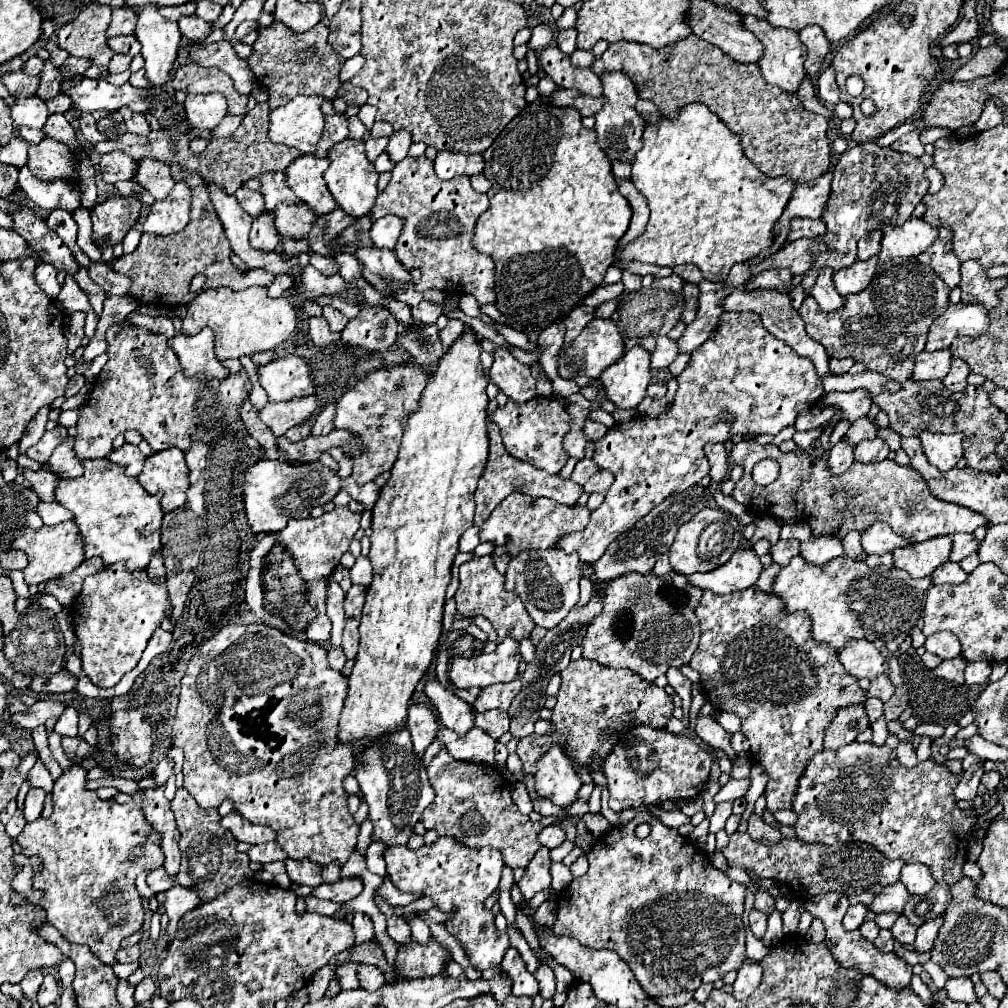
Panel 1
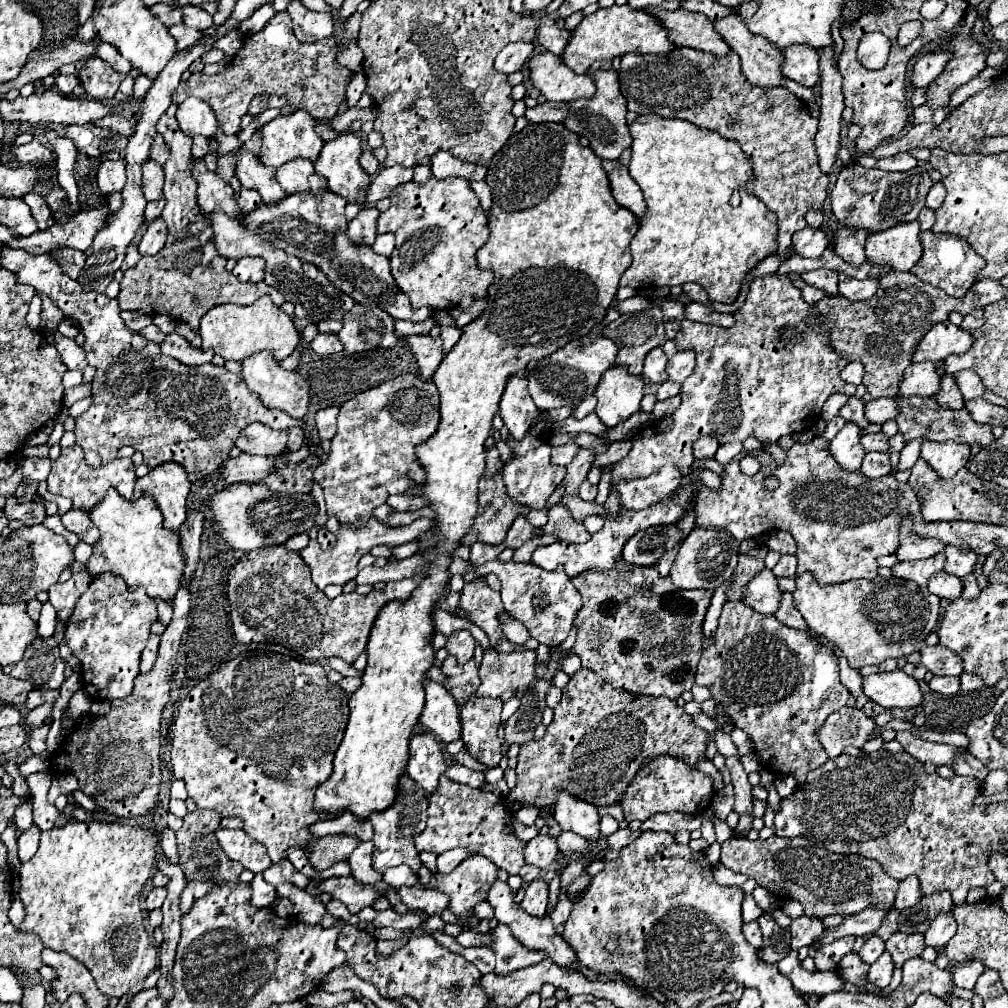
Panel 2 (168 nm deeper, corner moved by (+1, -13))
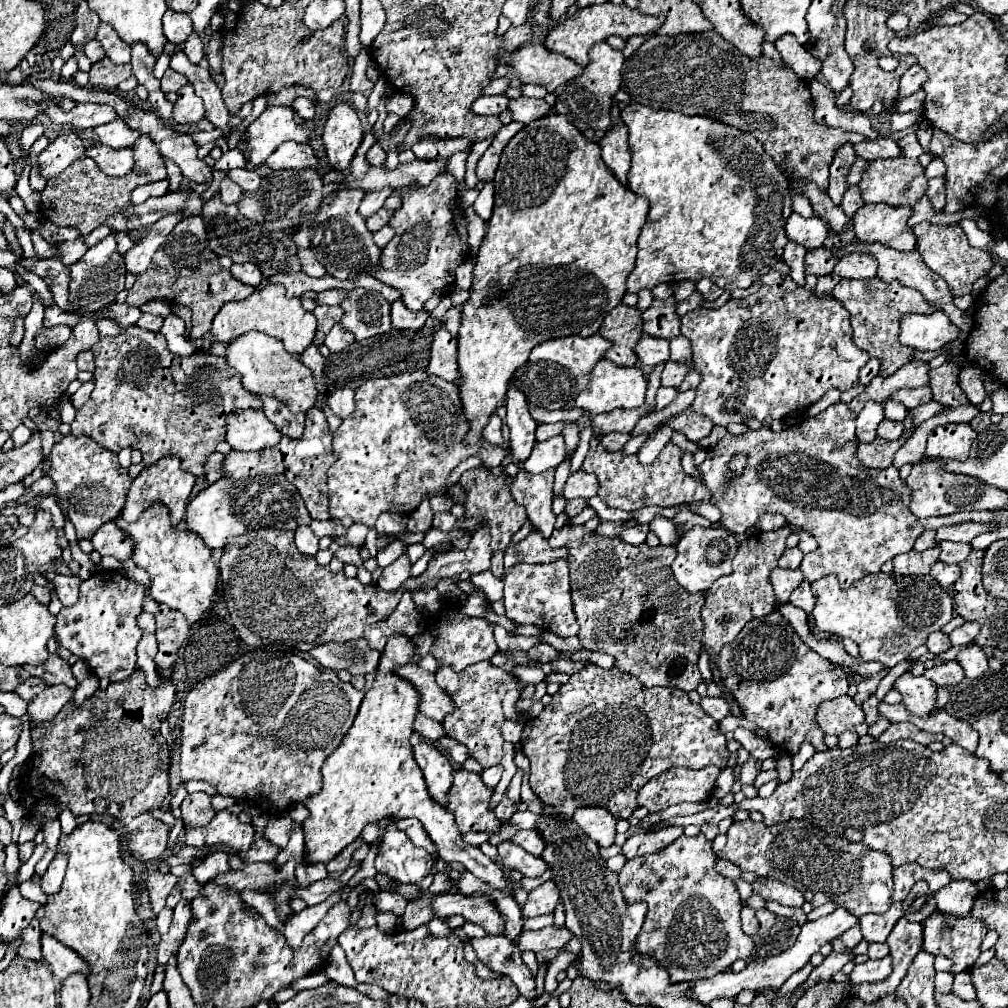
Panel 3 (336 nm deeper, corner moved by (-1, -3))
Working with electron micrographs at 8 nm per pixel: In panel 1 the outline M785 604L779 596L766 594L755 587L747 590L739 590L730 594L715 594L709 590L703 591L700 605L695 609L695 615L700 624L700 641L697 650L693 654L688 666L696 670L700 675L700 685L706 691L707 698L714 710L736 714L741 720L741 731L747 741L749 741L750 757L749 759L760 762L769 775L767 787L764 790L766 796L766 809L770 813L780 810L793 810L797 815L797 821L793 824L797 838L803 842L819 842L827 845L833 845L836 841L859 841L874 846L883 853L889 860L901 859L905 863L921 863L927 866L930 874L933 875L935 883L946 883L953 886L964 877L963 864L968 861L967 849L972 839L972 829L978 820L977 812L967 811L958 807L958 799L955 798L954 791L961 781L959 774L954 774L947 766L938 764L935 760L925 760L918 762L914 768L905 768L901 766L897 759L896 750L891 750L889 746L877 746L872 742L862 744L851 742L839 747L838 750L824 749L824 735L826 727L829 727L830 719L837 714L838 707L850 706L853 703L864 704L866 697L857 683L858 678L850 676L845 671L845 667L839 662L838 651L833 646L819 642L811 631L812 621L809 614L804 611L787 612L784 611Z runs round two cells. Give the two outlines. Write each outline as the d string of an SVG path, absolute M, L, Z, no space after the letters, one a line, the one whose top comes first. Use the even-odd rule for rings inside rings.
M755 587L747 590L739 590L730 594L715 594L709 590L703 591L700 605L695 609L695 615L699 619L700 624L700 641L697 650L693 654L688 666L696 670L700 675L700 685L706 691L707 698L714 710L736 714L741 720L741 731L747 741L749 741L750 757L749 759L760 762L769 775L767 787L764 790L766 796L766 809L770 813L775 813L780 810L792 810L792 799L796 793L799 778L804 774L805 767L811 761L811 758L824 750L824 735L826 727L829 727L830 719L837 714L838 707L850 706L853 703L864 704L866 697L857 683L858 678L850 676L845 671L845 667L839 662L838 651L833 646L819 642L811 631L812 621L809 614L804 611L787 612L784 611L785 604L779 596L766 594L762 590L757 590Z
M851 742L838 750L824 749L815 754L799 778L792 810L797 815L793 824L797 838L803 842L819 842L833 845L836 841L859 841L874 846L889 860L901 859L905 863L921 863L927 866L935 883L953 886L964 877L963 864L968 861L967 849L972 839L972 829L978 820L977 812L958 807L954 791L961 781L947 766L935 760L918 762L914 768L901 766L896 750L889 746L877 746L872 742Z

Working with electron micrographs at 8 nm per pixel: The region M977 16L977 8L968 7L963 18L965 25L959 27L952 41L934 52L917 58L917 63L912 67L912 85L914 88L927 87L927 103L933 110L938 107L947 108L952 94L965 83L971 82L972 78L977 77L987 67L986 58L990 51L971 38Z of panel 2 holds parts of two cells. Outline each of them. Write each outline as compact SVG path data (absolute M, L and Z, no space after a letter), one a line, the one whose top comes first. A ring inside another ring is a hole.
M968 7L963 18L965 25L959 27L955 37L949 44L940 47L941 51L952 51L953 56L952 60L949 60L948 65L944 68L944 71L941 72L941 75L937 76L937 79L932 80L927 86L927 103L929 103L933 110L936 110L938 107L947 108L952 94L965 83L971 82L972 78L977 77L987 67L986 58L990 51L971 38L971 32L977 16L977 8Z
M936 49L934 52L926 53L917 58L917 63L913 65L912 85L914 88L927 87L932 80L941 75L949 60L952 60L953 52L950 50L941 51Z

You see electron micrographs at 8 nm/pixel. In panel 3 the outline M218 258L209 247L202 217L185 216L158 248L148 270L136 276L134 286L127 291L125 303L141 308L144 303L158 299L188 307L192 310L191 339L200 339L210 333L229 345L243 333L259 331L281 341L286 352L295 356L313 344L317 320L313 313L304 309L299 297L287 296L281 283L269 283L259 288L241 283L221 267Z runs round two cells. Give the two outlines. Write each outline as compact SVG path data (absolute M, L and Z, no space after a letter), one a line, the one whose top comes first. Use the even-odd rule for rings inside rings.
M185 216L175 225L165 243L154 254L146 272L136 276L132 289L127 291L125 303L141 308L144 303L164 300L168 304L181 305L192 310L191 339L200 339L209 333L215 315L230 301L242 301L256 288L234 279L227 269L218 263L219 256L209 247L206 224L202 217Z
M269 283L259 286L242 301L230 301L222 306L214 317L209 333L217 337L221 343L229 345L234 339L249 331L266 333L266 336L281 341L290 355L299 356L313 344L317 332L317 320L313 313L304 309L299 297L287 296L283 284Z

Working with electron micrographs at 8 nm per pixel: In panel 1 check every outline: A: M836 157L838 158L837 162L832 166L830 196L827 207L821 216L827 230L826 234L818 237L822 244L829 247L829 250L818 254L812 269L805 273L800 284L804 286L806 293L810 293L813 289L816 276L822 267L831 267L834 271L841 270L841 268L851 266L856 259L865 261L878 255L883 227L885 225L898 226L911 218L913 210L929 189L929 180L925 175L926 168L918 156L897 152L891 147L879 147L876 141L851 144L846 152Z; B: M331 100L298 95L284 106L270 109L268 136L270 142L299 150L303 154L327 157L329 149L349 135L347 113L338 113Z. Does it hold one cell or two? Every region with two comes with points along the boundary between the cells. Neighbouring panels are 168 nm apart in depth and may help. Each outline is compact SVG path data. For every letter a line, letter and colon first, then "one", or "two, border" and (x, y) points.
A: two, border (881, 230), (878, 228), (869, 231), (857, 243), (855, 249), (856, 258)
B: two, border (324, 99), (321, 102), (323, 128), (314, 153)

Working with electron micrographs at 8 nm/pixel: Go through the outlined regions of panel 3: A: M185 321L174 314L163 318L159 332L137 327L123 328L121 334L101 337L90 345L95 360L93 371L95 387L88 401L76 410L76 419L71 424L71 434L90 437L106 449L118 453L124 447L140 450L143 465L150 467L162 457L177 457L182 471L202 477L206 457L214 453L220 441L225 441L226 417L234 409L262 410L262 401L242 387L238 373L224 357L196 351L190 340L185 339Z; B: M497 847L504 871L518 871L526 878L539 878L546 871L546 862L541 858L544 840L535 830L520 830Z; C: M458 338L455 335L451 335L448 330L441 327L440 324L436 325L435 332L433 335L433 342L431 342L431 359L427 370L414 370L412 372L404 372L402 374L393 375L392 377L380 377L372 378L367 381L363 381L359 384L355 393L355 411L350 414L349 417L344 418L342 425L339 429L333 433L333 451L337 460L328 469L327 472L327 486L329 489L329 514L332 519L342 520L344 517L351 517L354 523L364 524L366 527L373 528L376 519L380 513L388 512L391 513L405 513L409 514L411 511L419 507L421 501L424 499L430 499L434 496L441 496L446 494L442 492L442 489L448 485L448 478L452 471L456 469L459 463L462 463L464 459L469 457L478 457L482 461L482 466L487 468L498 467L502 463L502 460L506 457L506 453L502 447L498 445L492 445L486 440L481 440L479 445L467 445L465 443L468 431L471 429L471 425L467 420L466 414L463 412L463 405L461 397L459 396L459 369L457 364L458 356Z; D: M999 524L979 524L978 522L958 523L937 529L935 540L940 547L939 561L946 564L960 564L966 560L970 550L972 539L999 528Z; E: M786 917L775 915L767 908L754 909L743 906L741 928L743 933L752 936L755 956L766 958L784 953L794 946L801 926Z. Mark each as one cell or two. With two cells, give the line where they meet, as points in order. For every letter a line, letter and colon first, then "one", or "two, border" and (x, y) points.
A: two, border (159, 331), (166, 341), (167, 348), (172, 353), (190, 355), (196, 351)
B: two, border (506, 840), (518, 844), (526, 851), (540, 858)
C: two, border (426, 371), (441, 377), (456, 384)
D: two, border (937, 542), (940, 540), (954, 540), (969, 543)
E: two, border (756, 911), (755, 917), (758, 928), (753, 936)

